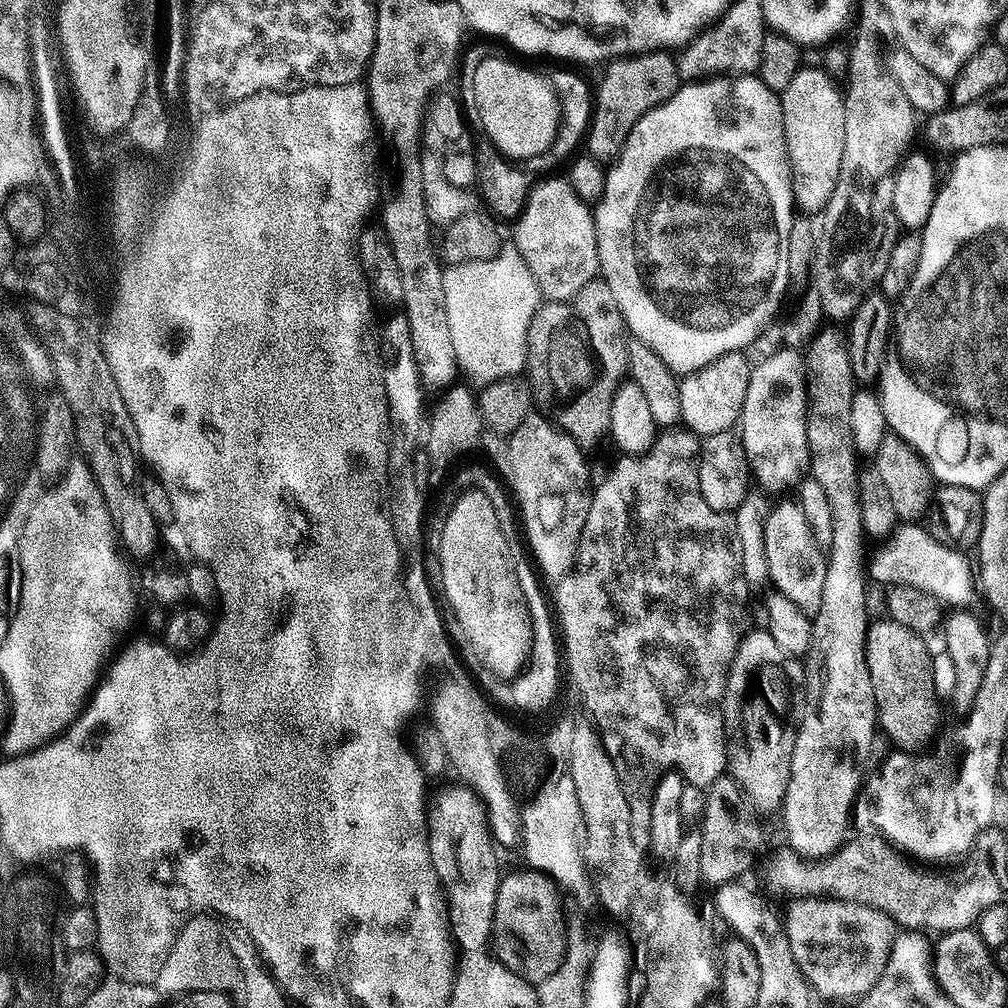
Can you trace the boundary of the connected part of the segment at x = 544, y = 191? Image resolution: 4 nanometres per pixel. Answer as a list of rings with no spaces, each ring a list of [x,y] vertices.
[[[556,178],[541,179],[544,181],[537,188],[535,185],[529,191],[526,206],[514,224],[516,227],[514,245],[533,274],[534,282],[540,288],[541,297],[552,302],[567,302],[579,294],[582,286],[586,286],[586,282],[597,279],[600,271],[598,242],[596,241],[596,218],[593,209],[585,204],[582,198],[578,198],[578,194],[574,194],[567,179],[552,179]]]

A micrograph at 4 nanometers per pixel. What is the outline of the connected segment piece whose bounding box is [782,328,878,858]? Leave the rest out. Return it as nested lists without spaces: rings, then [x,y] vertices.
[[[830,328],[817,331],[810,341],[812,349],[806,352],[806,379],[808,382],[808,454],[810,476],[822,486],[826,502],[832,511],[832,545],[826,554],[826,586],[822,586],[822,606],[818,614],[811,617],[812,645],[803,665],[802,705],[804,717],[796,728],[794,754],[790,766],[788,792],[784,796],[782,817],[788,831],[787,847],[793,848],[805,858],[827,858],[845,843],[844,831],[852,816],[852,803],[860,792],[860,764],[868,760],[872,752],[872,739],[878,734],[878,717],[874,686],[870,682],[870,670],[866,662],[866,638],[868,637],[868,592],[864,589],[866,580],[866,537],[862,526],[860,509],[860,472],[856,463],[856,447],[850,430],[850,406],[854,381],[845,339]]]

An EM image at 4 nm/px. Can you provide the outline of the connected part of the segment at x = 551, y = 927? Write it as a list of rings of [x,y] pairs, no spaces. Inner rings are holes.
[[[527,871],[512,872],[509,876],[507,873],[501,879],[492,915],[491,943],[496,959],[529,984],[538,986],[564,961],[564,951],[568,948],[566,915],[560,905],[561,893],[552,877]]]

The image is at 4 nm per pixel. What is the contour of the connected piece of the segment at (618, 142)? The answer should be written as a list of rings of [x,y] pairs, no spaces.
[[[667,51],[644,52],[641,56],[626,56],[607,65],[600,88],[594,92],[592,127],[586,137],[586,152],[601,162],[615,161],[624,149],[626,138],[634,126],[651,108],[657,108],[675,94],[681,86],[680,70]]]

